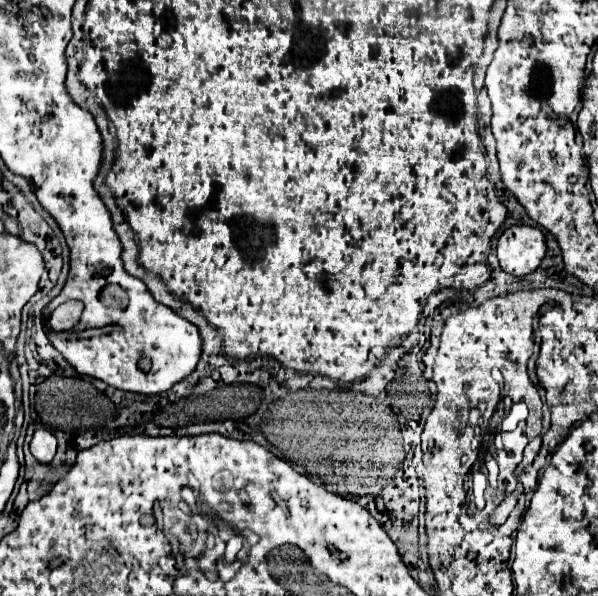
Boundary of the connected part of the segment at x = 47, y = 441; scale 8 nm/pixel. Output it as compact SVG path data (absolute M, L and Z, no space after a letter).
M46 428L36 430L34 438L30 442L30 452L40 464L52 462L54 454L56 454L56 438L54 438L54 434L48 432Z

